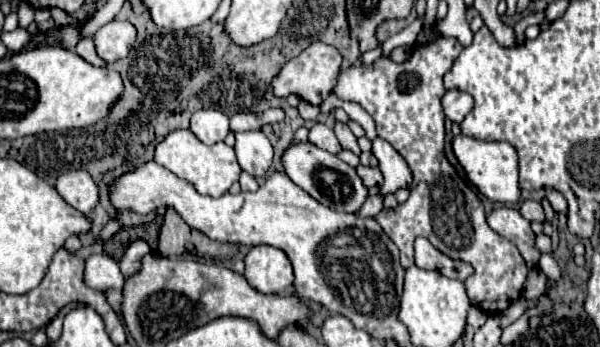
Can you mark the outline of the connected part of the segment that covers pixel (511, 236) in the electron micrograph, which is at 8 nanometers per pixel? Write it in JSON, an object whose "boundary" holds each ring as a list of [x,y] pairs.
{"boundary":[[[507,206],[495,208],[489,214],[487,222],[497,234],[501,234],[503,238],[511,240],[519,248],[519,252],[525,258],[529,270],[537,266],[541,252],[535,248],[535,234],[533,234],[529,222],[521,216],[519,210],[507,208]]]}

